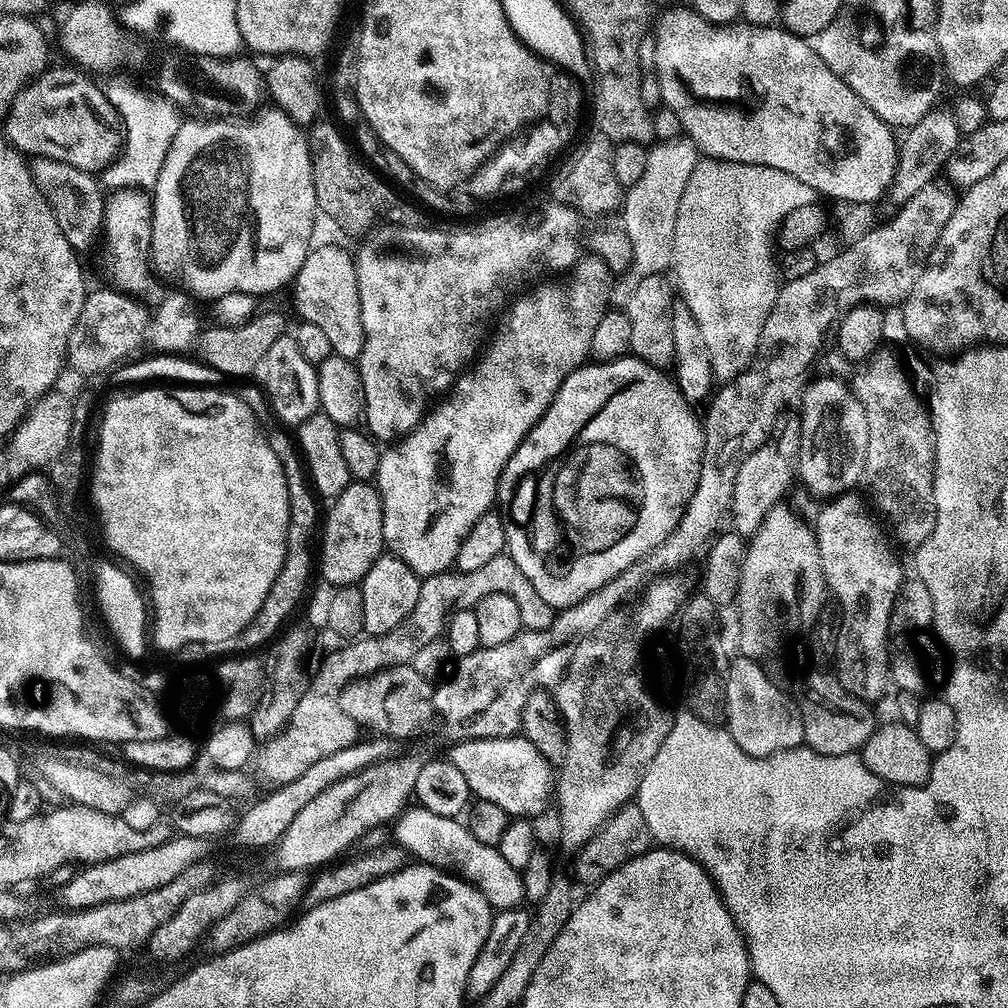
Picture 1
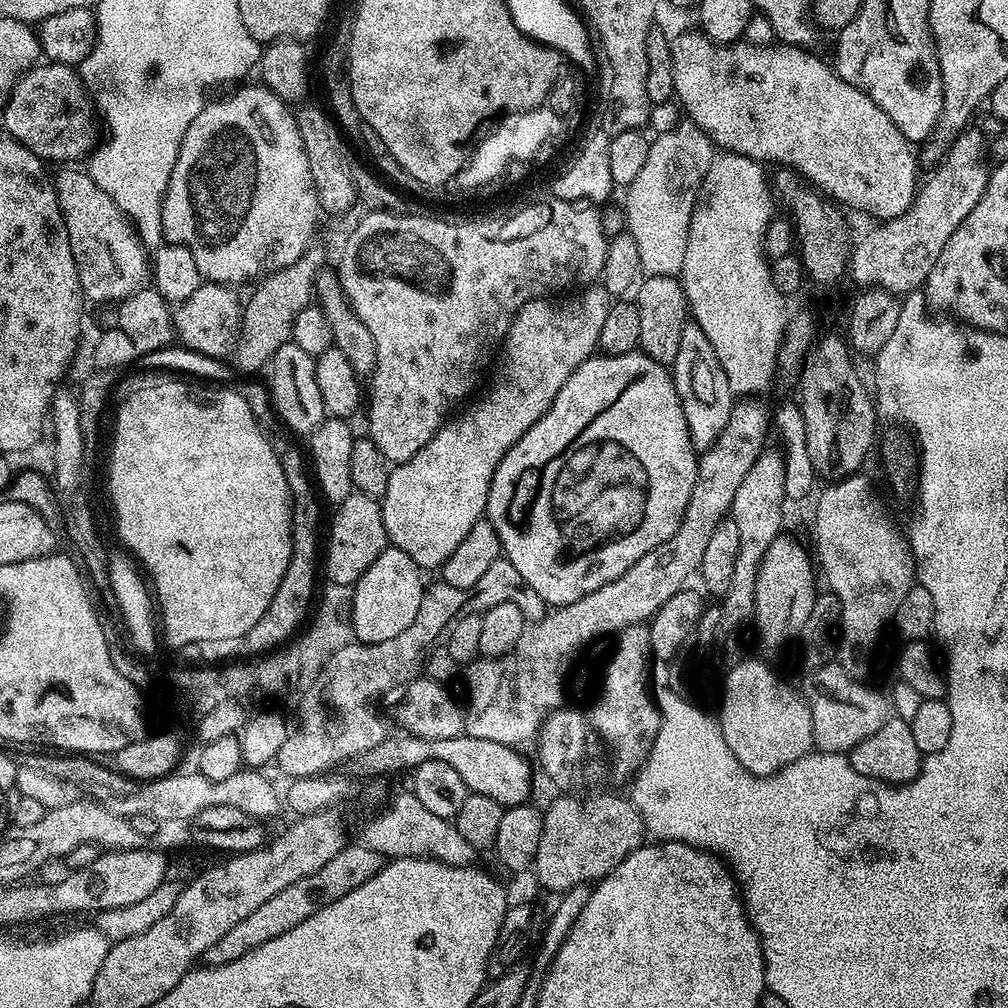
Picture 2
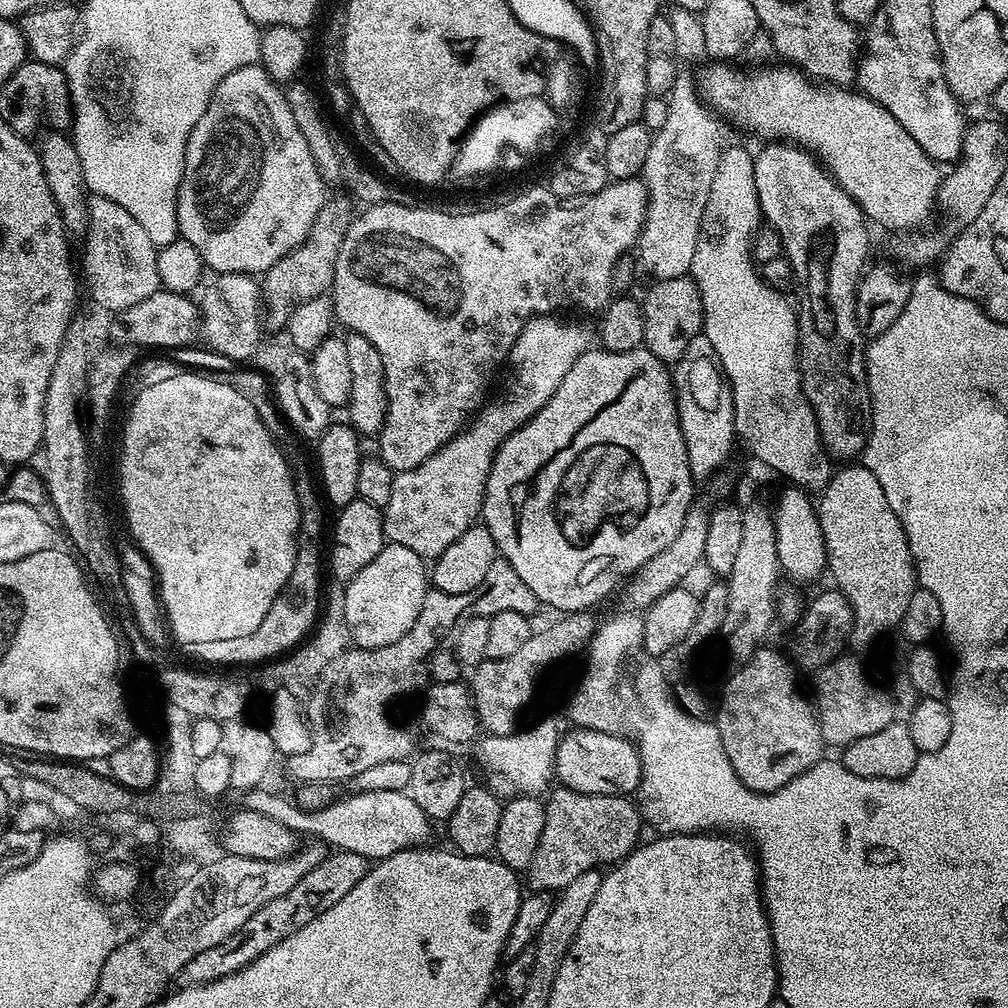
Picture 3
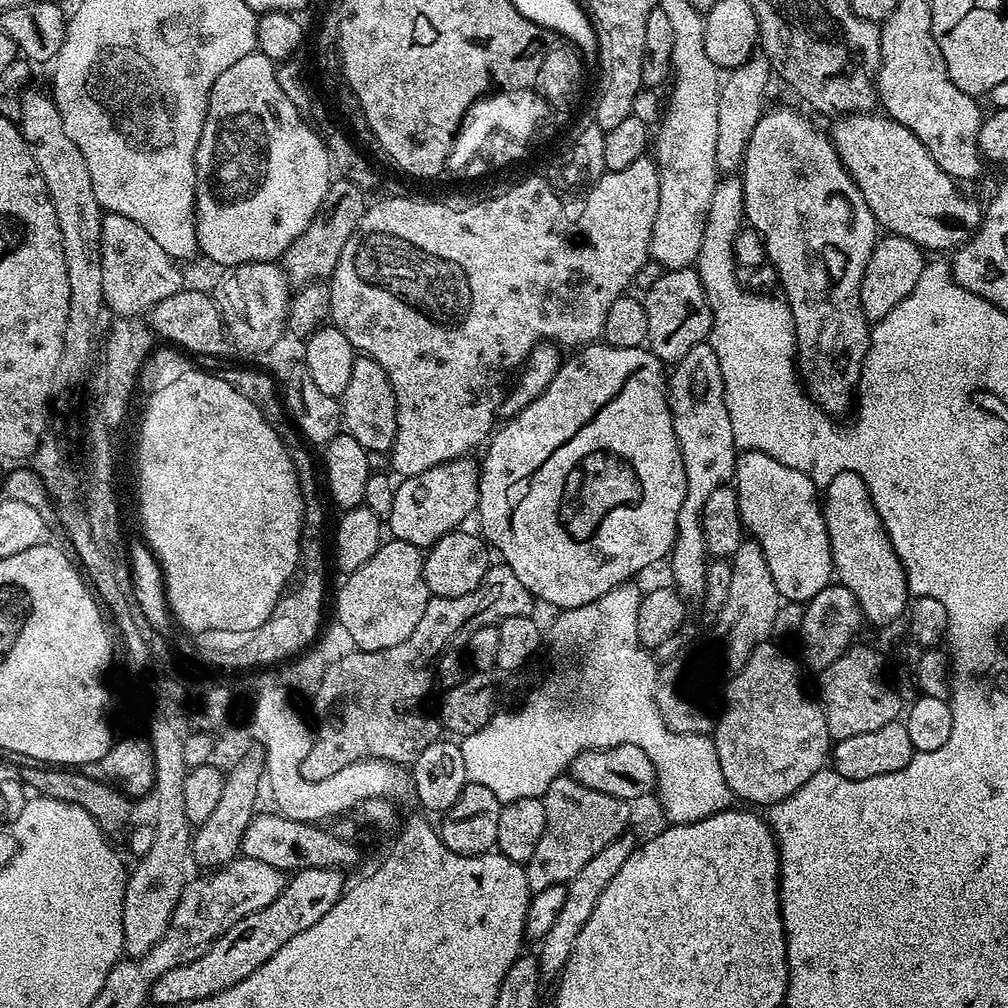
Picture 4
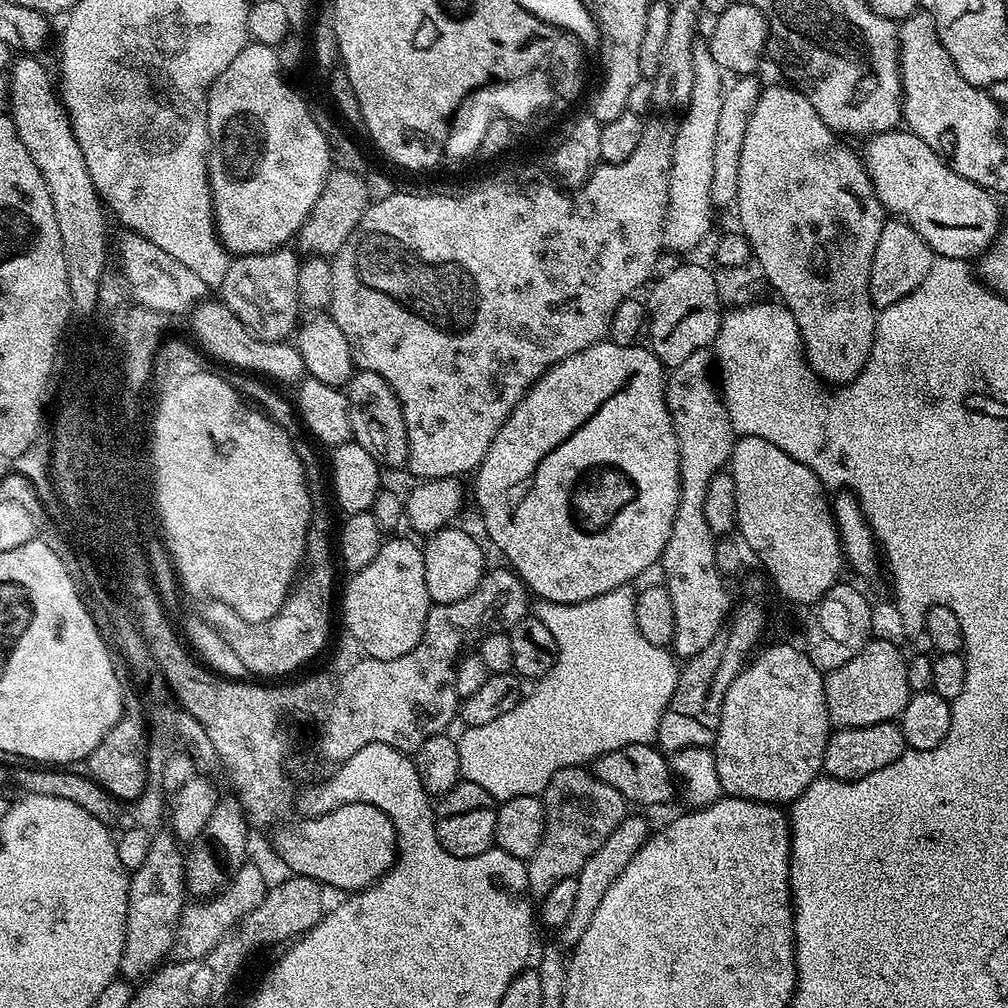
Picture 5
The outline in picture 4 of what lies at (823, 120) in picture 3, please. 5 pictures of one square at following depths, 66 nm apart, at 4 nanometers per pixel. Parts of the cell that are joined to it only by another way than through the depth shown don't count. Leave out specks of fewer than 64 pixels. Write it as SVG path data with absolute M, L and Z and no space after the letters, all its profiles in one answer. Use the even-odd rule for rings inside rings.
M875 111L870 112L849 112L841 115L840 120L833 128L830 128L830 139L834 147L836 147L836 153L840 155L840 161L846 166L846 170L854 178L854 182L858 186L858 190L862 190L862 198L866 198L866 206L870 206L870 210L874 214L877 225L885 233L901 236L906 238L910 242L919 244L921 248L925 250L931 250L933 253L940 254L943 248L949 248L949 250L955 250L960 247L961 244L965 244L967 240L976 233L977 228L980 227L982 219L982 208L981 205L976 205L974 201L968 196L963 196L959 192L957 181L953 180L951 176L946 174L946 170L942 170L942 166L938 166L938 162L934 162L934 158L930 158L930 150L926 150L926 146L920 141L910 130L906 130L906 126L902 126L898 121L893 120L891 116L887 114L879 114L876 116Z

